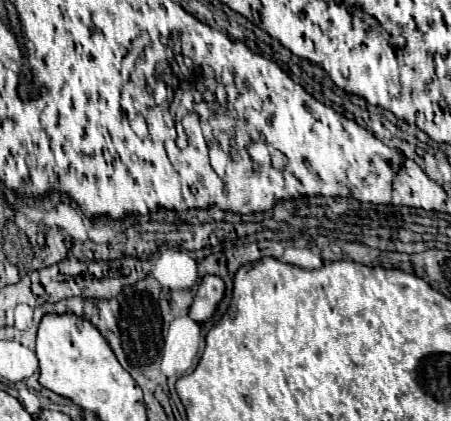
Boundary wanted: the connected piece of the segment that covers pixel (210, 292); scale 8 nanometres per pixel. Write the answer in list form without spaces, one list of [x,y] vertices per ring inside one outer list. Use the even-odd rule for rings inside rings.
[[[206,275],[198,285],[198,291],[194,295],[194,303],[188,311],[188,315],[196,323],[208,321],[212,317],[212,313],[216,311],[216,305],[220,303],[222,297],[224,297],[224,281],[220,277]]]

